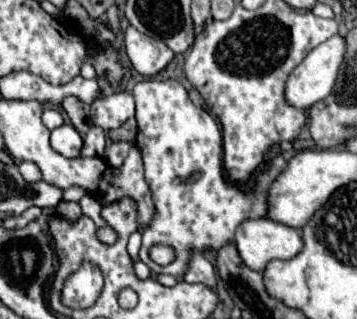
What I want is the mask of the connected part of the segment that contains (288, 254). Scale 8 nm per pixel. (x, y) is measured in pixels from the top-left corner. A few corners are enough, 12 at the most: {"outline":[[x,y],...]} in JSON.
{"outline":[[269,218],[245,220],[235,244],[261,272],[303,248],[295,228]]}

